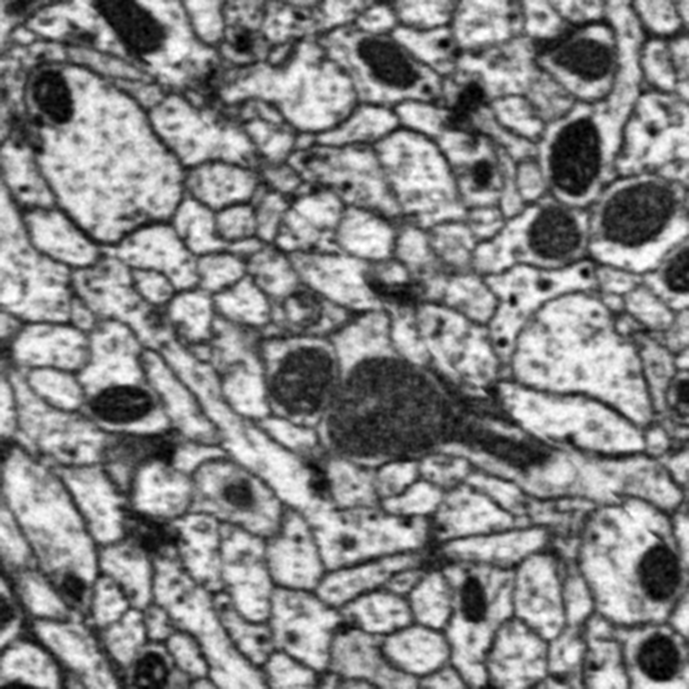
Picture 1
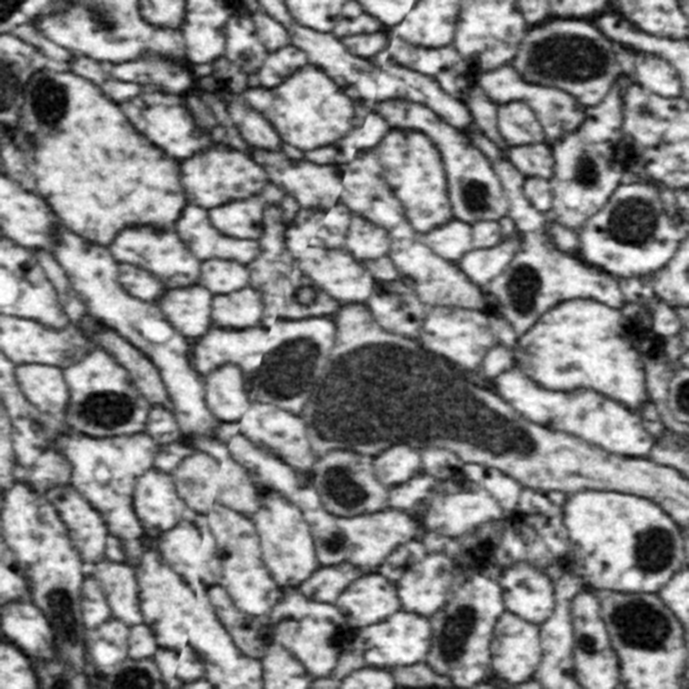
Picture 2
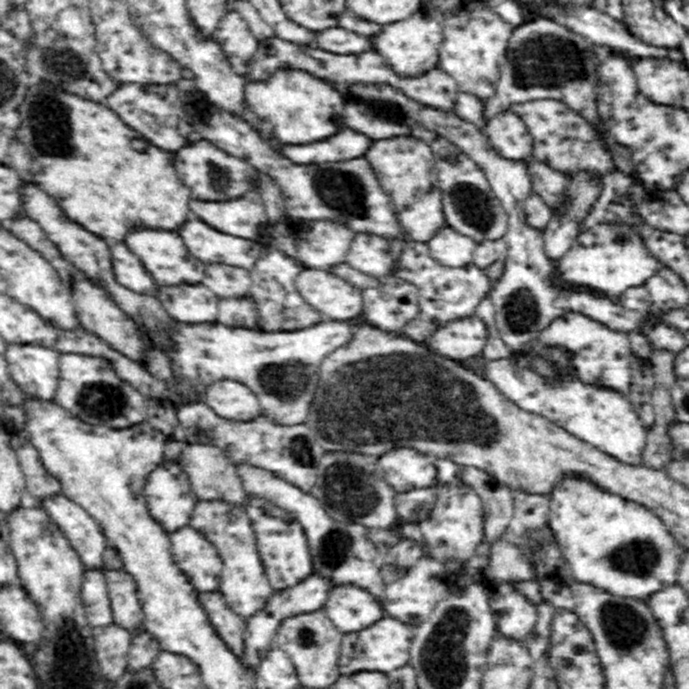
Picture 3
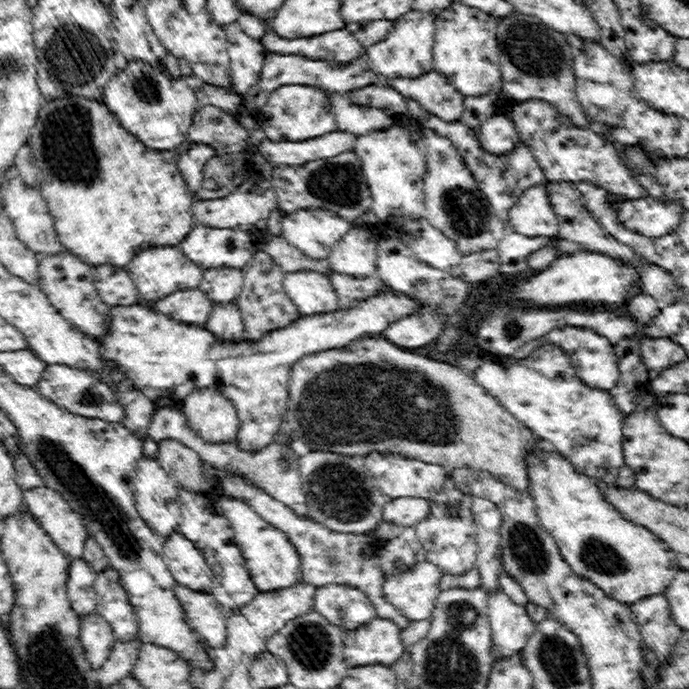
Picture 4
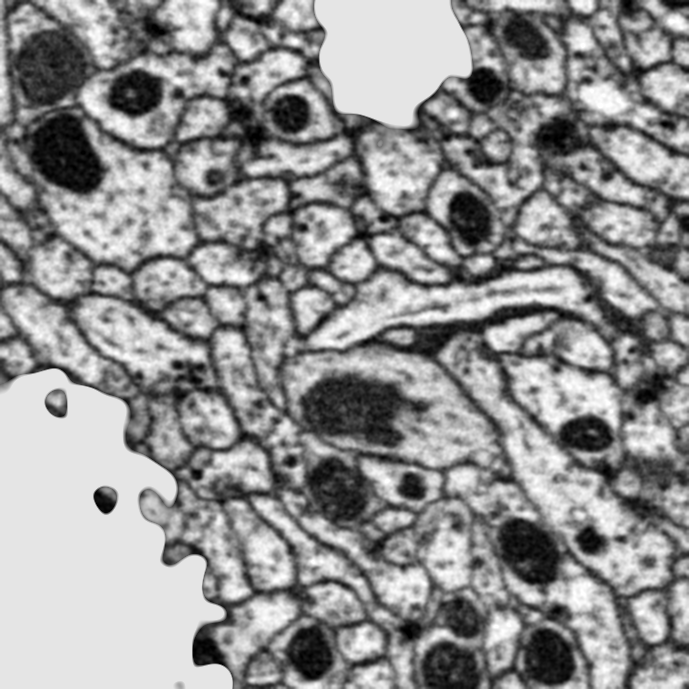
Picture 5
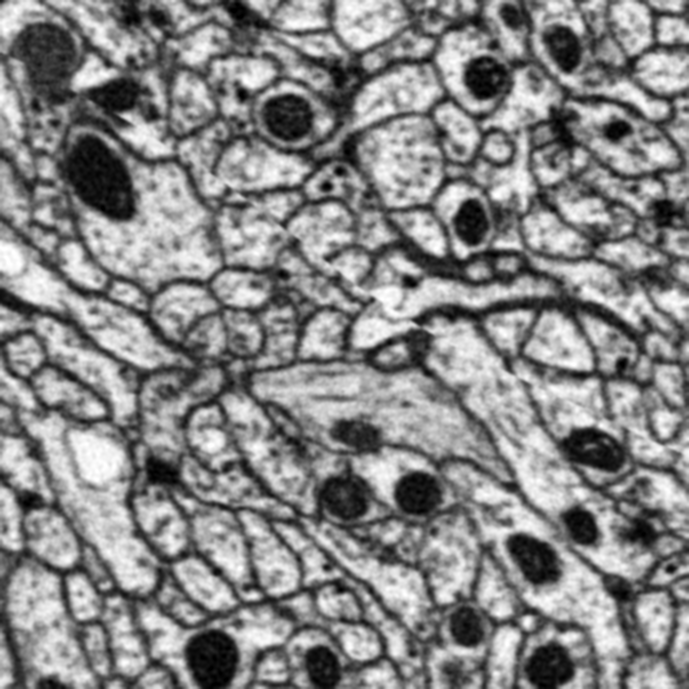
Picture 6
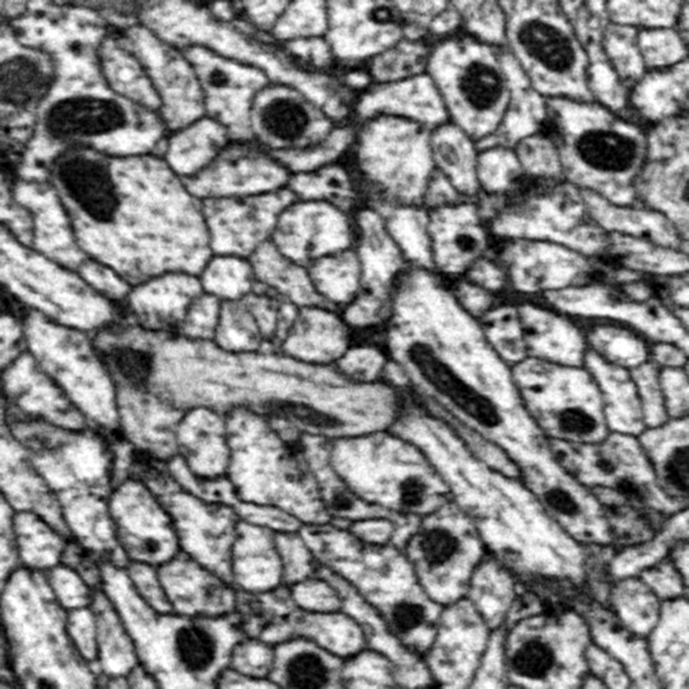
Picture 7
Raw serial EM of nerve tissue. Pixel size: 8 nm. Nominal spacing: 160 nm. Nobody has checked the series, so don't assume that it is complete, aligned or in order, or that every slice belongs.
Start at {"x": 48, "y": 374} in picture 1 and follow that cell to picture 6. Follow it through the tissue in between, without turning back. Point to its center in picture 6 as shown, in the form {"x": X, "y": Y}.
{"x": 25, "y": 353}

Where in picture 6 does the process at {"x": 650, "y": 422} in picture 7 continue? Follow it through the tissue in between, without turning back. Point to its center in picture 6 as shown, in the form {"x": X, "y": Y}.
{"x": 665, "y": 421}

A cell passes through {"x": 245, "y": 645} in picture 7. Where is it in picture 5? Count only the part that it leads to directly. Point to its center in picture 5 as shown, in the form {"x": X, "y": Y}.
{"x": 263, "y": 671}

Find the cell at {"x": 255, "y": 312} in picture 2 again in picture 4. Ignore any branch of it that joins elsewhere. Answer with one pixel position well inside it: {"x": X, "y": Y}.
{"x": 225, "y": 320}

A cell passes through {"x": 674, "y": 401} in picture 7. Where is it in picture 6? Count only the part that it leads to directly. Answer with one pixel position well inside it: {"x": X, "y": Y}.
{"x": 670, "y": 379}

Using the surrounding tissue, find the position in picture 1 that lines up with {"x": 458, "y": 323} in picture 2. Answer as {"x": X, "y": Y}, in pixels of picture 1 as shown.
{"x": 454, "y": 325}

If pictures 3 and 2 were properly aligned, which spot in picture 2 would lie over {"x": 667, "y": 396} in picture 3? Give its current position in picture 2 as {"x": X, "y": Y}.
{"x": 666, "y": 394}

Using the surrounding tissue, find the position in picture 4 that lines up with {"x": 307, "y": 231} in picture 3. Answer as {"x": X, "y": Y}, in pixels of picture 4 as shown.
{"x": 301, "y": 219}

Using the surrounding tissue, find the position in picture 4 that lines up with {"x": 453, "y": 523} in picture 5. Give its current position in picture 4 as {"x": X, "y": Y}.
{"x": 455, "y": 520}

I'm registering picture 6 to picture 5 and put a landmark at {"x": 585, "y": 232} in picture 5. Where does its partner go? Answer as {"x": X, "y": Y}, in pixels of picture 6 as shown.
{"x": 579, "y": 222}

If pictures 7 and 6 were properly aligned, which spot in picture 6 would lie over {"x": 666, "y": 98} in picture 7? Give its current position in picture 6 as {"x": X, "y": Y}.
{"x": 668, "y": 79}

